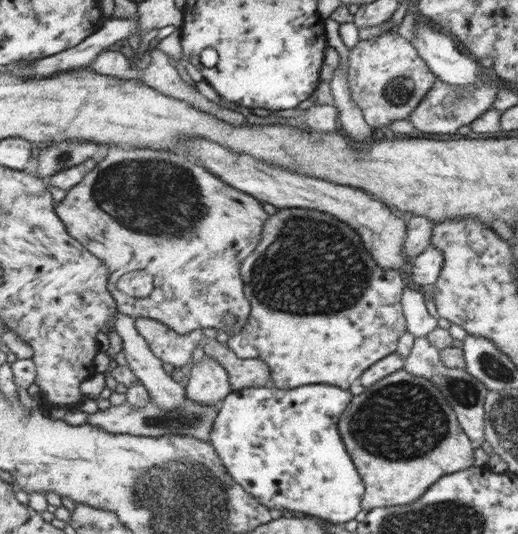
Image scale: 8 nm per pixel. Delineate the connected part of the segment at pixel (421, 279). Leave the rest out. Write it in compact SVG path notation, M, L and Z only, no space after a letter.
M429 245L421 254L412 258L408 279L412 287L420 287L435 284L443 263L443 254L435 247Z

